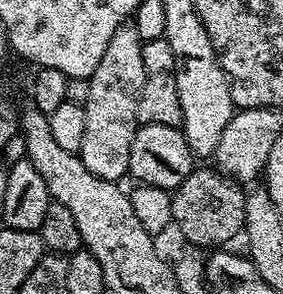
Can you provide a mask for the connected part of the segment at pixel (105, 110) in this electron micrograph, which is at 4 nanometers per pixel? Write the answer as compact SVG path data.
M135 26L119 27L114 33L114 37L110 37L110 45L106 45L106 53L102 53L102 61L98 61L98 69L94 69L94 73L88 79L90 95L83 105L86 113L86 129L78 154L82 165L86 165L86 169L90 169L90 173L94 173L94 177L102 177L111 183L123 180L128 175L130 149L134 145L138 126L136 117L138 97L142 93L142 85L146 81L146 65L142 65L143 48L144 43L138 37Z

